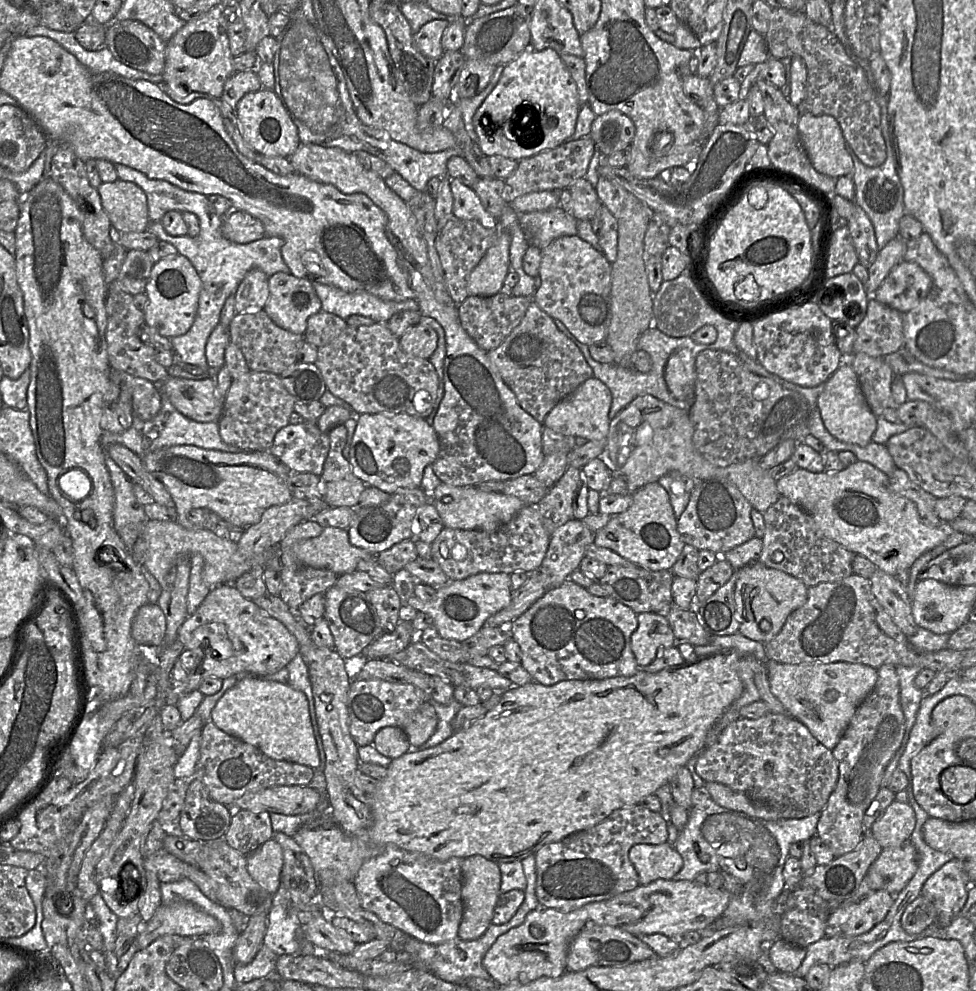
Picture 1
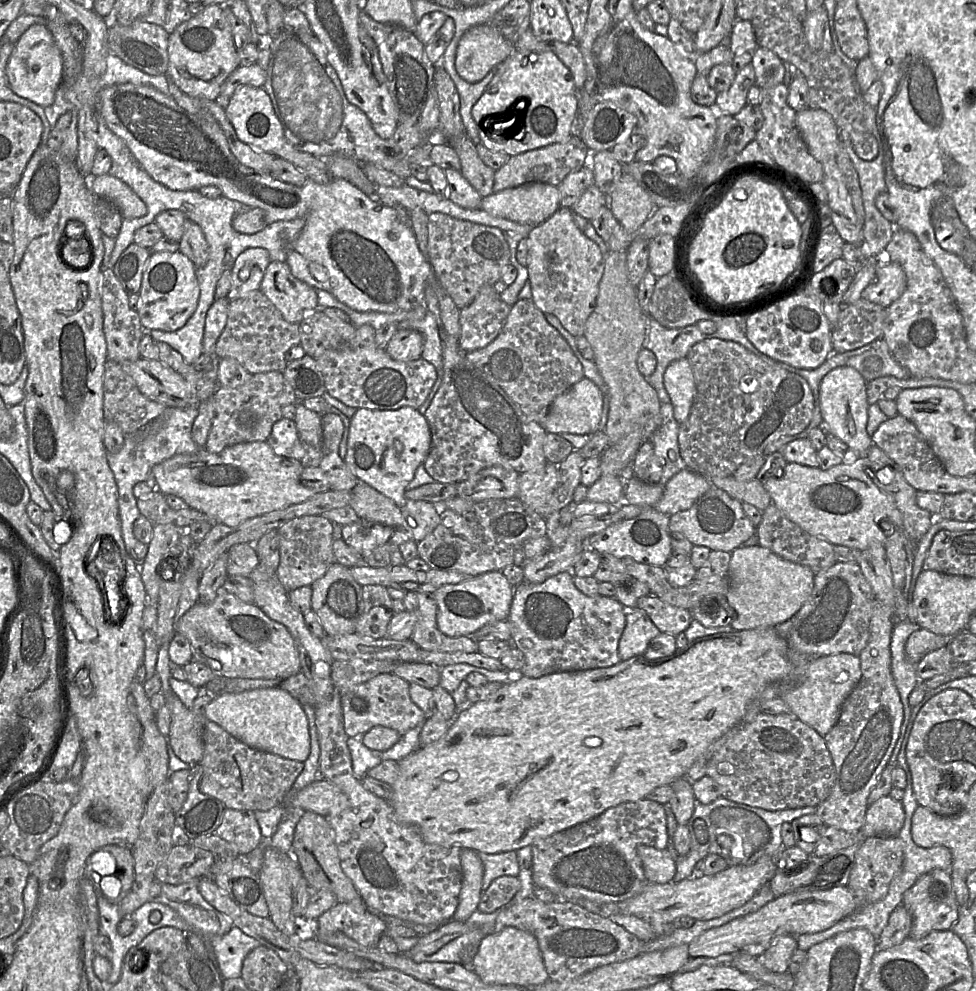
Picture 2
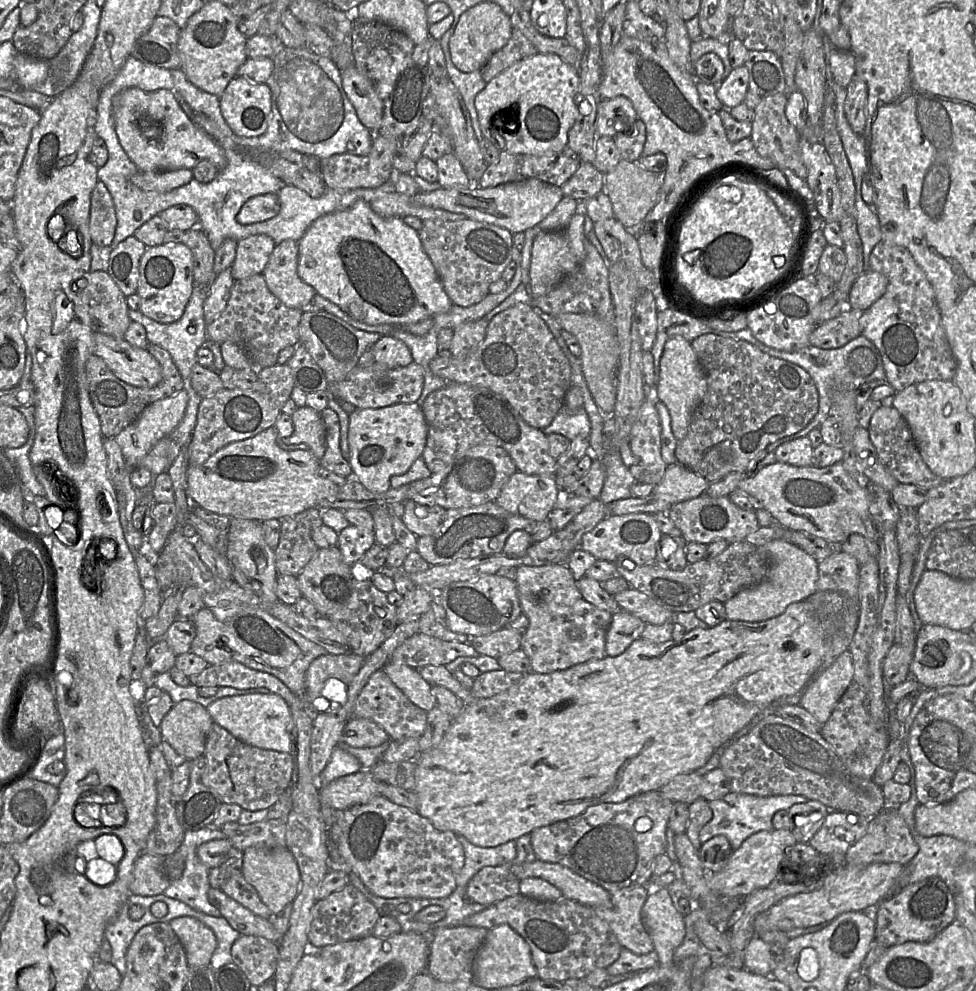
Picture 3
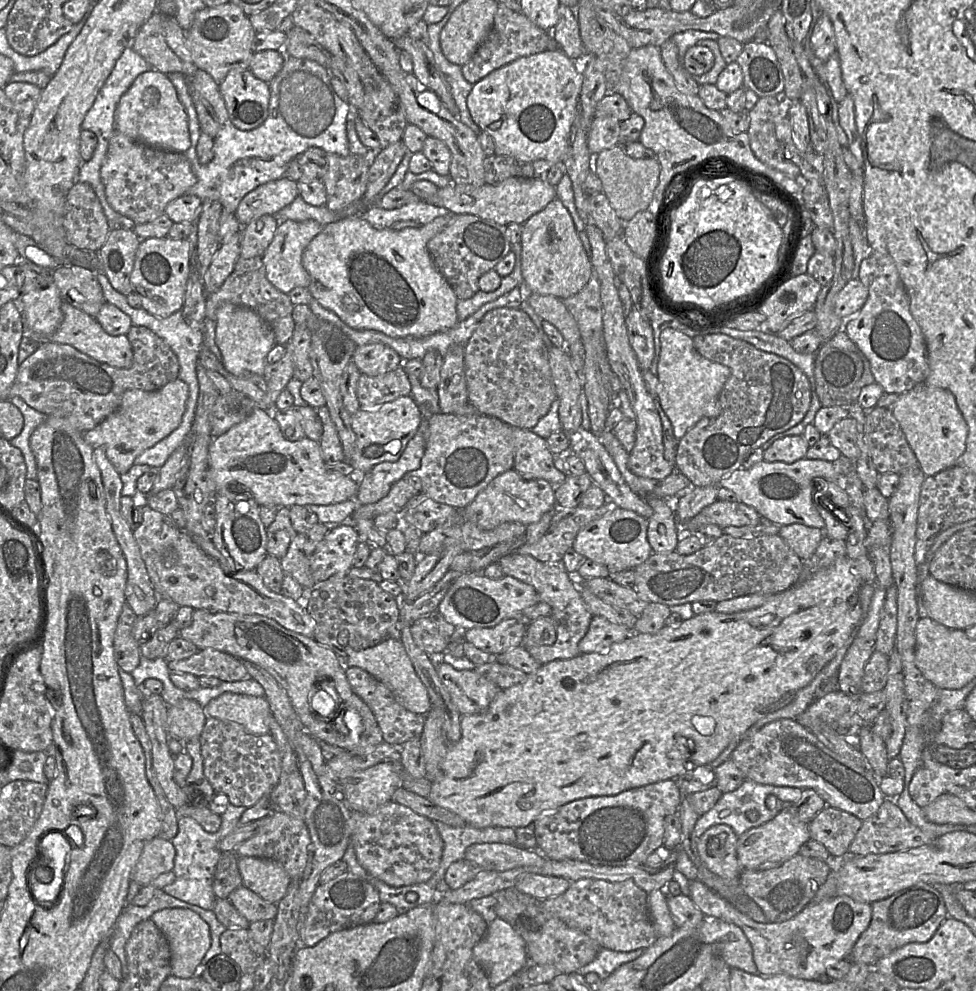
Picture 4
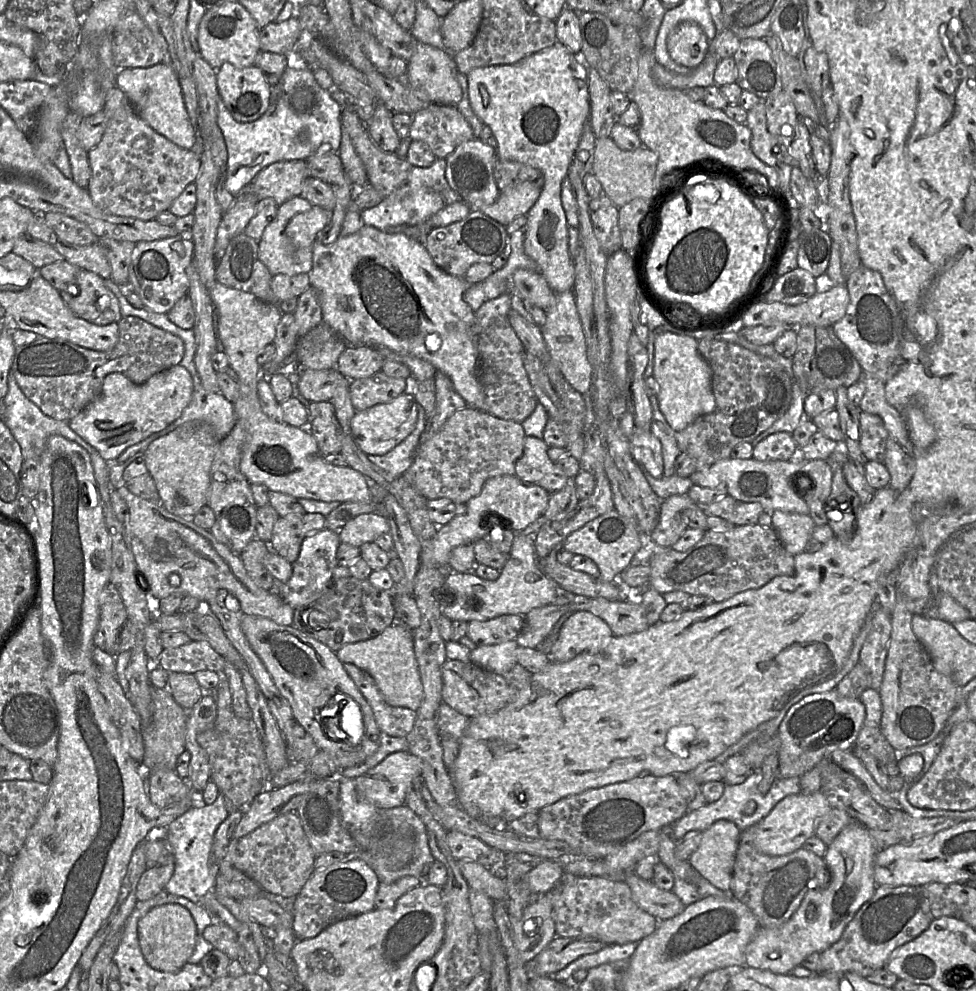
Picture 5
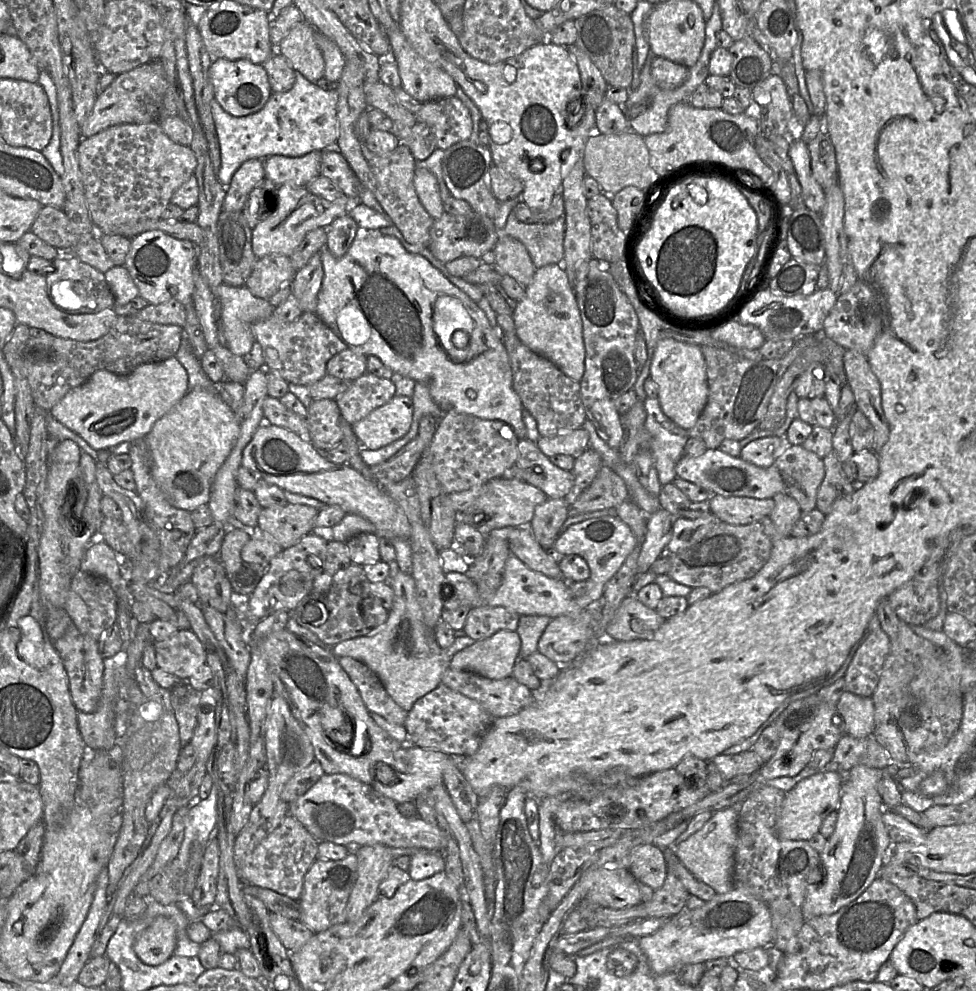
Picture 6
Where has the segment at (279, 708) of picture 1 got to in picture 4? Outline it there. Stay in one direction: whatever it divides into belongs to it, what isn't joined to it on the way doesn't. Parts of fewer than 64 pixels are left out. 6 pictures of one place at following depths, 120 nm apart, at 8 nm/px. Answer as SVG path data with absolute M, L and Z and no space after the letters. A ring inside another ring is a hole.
M226 692L211 700L204 710L208 717L238 723L250 734L270 734L273 714L264 696Z

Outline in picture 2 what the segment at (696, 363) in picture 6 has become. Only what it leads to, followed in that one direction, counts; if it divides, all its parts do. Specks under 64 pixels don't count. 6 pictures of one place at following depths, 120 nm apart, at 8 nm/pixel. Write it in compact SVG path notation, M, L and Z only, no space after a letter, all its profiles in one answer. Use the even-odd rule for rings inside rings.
M687 357L669 364L664 373L664 386L673 406L675 420L678 424L684 423L696 394L694 376Z

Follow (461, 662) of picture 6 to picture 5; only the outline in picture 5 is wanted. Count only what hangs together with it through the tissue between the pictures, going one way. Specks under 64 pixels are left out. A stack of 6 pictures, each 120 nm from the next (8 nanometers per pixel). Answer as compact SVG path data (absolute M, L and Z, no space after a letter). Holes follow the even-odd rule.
M516 640L496 645L477 646L470 651L469 661L487 671L503 676L517 663Z

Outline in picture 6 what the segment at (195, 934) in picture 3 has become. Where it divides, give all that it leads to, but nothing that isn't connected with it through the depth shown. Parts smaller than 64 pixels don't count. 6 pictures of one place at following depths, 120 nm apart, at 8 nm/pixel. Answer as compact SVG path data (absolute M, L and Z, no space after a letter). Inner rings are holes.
M160 916L136 936L134 951L144 964L158 966L174 954L176 944L177 929L174 922Z

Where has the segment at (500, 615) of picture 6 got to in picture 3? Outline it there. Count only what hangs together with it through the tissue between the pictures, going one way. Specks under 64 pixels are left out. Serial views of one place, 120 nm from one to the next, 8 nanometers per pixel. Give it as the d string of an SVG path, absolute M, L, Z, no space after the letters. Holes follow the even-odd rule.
M507 626L486 635L470 637L470 644L479 655L496 660L521 648L522 633Z

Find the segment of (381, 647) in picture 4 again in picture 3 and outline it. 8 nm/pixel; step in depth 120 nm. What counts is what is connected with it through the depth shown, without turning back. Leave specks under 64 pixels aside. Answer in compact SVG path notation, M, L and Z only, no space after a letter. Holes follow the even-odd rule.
M388 661L382 670L406 697L419 708L428 713L437 705L431 685L422 678L418 669Z

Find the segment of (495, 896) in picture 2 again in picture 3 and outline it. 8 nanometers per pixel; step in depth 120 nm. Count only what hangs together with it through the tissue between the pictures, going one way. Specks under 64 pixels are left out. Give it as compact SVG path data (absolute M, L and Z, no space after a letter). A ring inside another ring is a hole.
M486 866L469 881L465 893L470 901L486 907L519 893L519 879L507 866Z

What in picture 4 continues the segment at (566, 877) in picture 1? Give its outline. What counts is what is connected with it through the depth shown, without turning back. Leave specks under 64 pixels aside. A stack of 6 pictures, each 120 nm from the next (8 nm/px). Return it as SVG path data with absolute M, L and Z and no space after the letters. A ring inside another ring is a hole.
M674 779L663 780L655 782L639 788L629 789L611 796L593 796L571 801L554 811L545 813L540 816L534 822L535 825L535 837L537 841L537 850L546 858L552 860L578 860L586 862L595 866L625 866L629 864L644 864L647 857L655 852L662 851L664 831L665 831L665 819L667 816L677 812L682 797L680 790Z

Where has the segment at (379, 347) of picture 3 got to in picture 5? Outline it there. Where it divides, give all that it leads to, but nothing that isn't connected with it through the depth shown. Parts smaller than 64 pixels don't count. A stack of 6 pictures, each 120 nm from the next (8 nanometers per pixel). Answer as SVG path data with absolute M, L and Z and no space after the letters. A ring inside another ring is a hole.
M347 346L335 368L349 380L357 380L380 372L384 361L385 357L374 347Z

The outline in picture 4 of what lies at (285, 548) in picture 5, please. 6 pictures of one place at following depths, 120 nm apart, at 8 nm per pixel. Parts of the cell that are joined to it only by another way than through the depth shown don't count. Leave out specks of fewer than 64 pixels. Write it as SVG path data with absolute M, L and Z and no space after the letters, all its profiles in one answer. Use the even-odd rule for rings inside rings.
M319 522L309 531L297 533L286 555L280 559L284 572L292 575L306 590L316 585L310 571L310 558L329 530L330 527Z

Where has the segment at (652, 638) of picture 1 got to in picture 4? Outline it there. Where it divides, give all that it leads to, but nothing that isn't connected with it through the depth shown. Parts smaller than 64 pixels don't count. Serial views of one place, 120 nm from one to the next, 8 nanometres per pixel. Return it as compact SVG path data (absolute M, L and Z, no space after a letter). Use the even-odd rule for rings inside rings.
M593 616L589 629L580 640L578 648L581 654L604 652L613 644L621 642L636 633L624 625L615 624L601 616Z

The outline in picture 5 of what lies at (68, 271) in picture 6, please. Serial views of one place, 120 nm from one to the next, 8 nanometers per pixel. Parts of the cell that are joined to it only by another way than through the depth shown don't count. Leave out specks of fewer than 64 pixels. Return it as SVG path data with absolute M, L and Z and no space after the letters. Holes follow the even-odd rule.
M81 269L76 279L76 285L79 288L78 295L72 296L66 291L60 294L68 307L85 320L101 326L113 322L118 323L123 317L118 298L106 287L104 280L94 272Z

